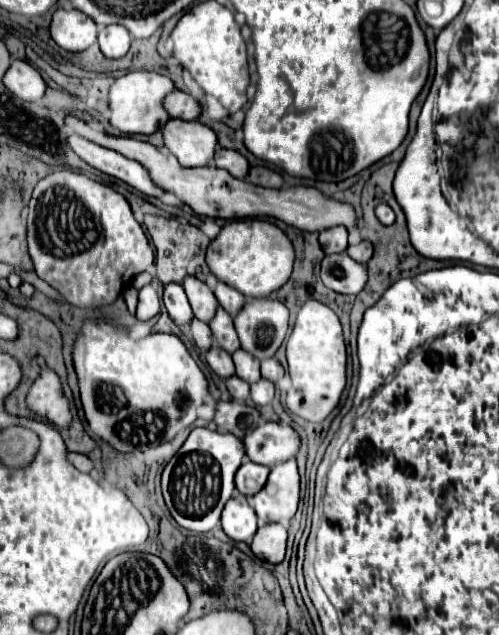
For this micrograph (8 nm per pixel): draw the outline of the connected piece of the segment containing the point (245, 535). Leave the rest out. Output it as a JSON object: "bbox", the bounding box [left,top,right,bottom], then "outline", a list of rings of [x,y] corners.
{"bbox":[222,493,256,541],"outline":[[[234,493],[222,511],[222,529],[232,541],[250,541],[256,533],[256,513],[248,497]]]}

